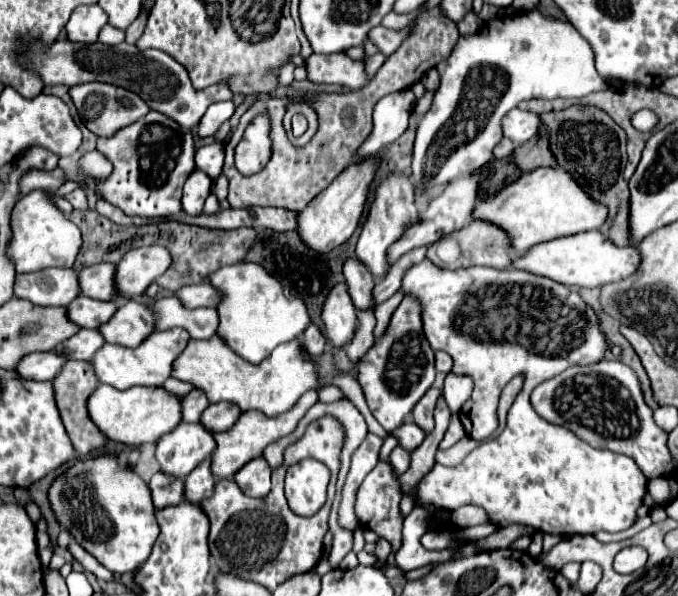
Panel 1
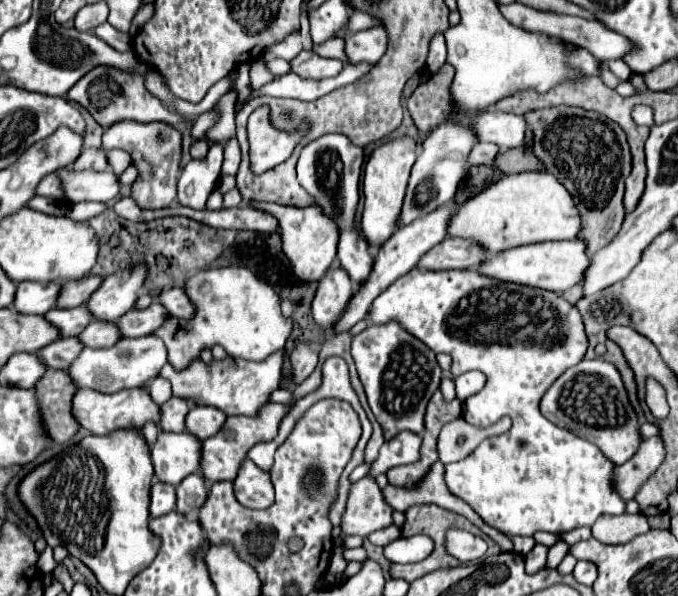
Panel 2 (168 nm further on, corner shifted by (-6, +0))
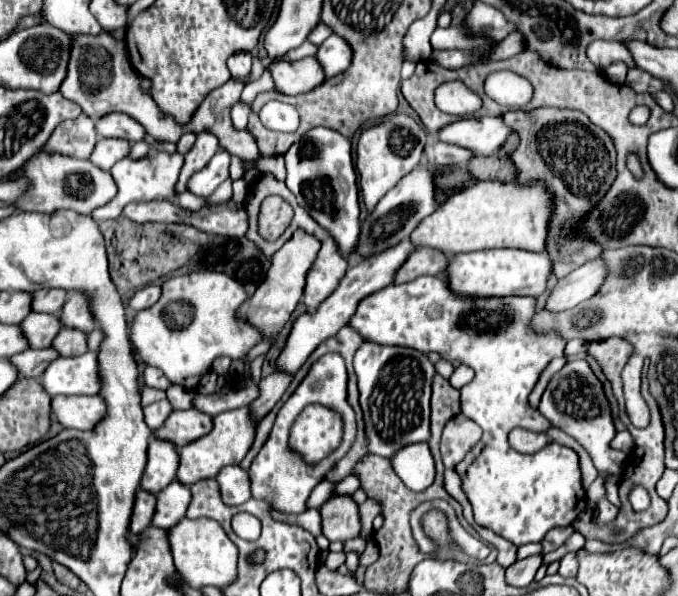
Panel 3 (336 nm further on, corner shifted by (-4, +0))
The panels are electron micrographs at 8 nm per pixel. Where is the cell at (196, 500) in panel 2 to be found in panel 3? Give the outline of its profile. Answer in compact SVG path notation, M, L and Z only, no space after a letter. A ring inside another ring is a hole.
M171 481L163 491L157 493L157 505L151 525L159 529L171 529L185 517L189 503L191 503L191 491L179 481Z

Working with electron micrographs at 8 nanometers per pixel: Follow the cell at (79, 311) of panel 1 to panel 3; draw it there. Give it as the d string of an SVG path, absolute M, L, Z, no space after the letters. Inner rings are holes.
M29 313L21 323L19 323L23 337L27 339L31 349L43 349L49 347L59 329L63 327L55 315L45 315L45 313Z

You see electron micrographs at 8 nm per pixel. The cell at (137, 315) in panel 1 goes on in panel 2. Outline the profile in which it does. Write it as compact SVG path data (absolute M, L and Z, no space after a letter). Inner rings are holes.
M91 321L79 335L79 339L87 347L113 347L113 343L121 339L121 335L117 335L117 323Z

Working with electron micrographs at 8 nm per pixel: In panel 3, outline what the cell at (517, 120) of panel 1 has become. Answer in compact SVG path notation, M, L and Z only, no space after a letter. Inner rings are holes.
M467 117L439 129L439 141L465 147L473 155L493 155L507 139L511 129L499 117Z

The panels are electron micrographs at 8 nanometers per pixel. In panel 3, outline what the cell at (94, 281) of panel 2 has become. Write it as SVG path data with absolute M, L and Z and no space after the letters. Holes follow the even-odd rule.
M37 289L31 293L31 311L59 315L65 303L65 295L67 293L63 289Z

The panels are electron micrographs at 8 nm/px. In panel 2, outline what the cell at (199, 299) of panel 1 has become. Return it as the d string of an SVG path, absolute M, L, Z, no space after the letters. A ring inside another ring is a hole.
M167 289L159 295L159 303L167 307L169 315L177 315L179 319L193 319L193 301L189 299L189 295L185 295L185 289Z

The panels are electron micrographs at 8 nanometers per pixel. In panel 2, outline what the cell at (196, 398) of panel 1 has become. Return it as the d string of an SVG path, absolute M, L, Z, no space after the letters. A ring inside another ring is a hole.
M171 397L161 405L161 429L163 431L185 431L185 417L191 405L181 397Z

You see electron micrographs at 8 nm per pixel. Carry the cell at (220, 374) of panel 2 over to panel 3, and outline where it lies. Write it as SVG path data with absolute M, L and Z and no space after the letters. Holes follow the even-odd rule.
M145 367L143 371L143 383L147 387L155 387L155 389L167 389L171 383L167 381L167 377L163 375L163 371L159 371L157 367Z

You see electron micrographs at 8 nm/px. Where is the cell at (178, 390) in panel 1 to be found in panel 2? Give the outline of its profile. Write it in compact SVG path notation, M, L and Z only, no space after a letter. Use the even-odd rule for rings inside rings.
M155 377L153 383L149 383L149 391L151 391L151 397L157 405L163 405L165 401L169 401L173 397L173 391L171 391L171 383L163 377Z

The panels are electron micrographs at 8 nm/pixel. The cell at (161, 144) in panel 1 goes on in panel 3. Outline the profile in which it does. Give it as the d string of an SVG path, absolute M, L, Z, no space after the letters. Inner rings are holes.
M109 113L95 121L95 129L101 137L117 137L127 141L143 141L145 129L125 113Z

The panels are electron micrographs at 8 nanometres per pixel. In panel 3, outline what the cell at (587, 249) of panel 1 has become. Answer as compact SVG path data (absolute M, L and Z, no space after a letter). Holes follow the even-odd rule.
M487 249L475 253L457 253L449 257L445 269L447 281L457 295L467 297L537 297L545 293L551 275L551 259L547 253L529 253L521 249Z

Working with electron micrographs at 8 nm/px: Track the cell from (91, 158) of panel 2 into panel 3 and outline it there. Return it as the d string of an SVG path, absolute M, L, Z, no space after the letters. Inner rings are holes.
M99 139L91 155L91 163L103 171L109 171L117 161L125 159L131 151L131 141L127 139Z

